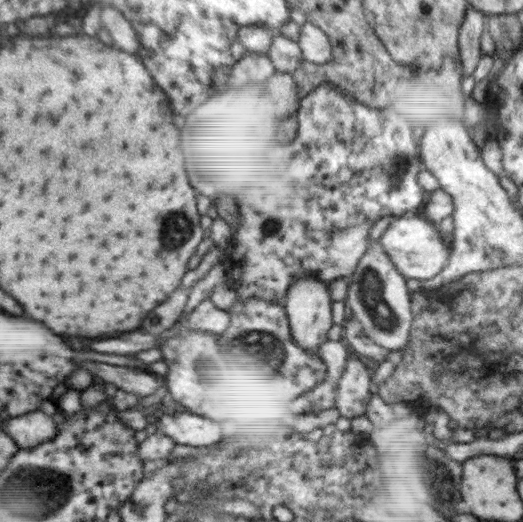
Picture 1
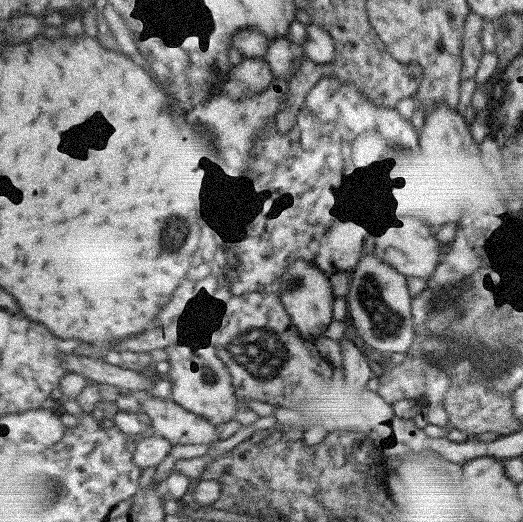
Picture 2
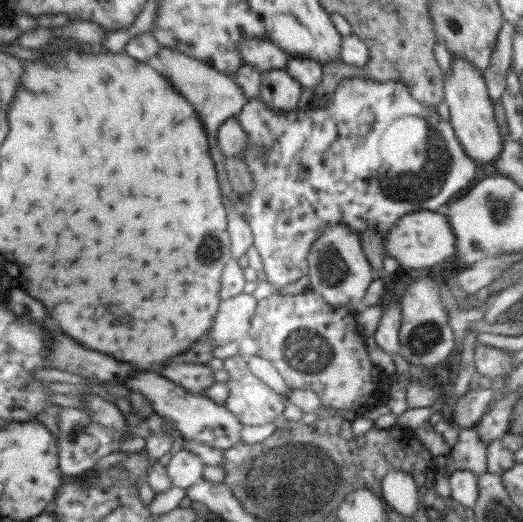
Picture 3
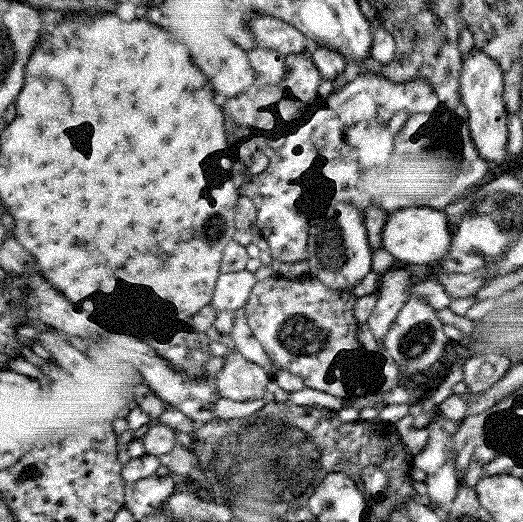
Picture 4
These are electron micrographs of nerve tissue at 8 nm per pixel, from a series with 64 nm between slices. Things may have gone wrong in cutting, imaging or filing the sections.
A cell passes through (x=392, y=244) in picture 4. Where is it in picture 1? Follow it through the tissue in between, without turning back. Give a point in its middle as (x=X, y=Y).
(x=419, y=251)

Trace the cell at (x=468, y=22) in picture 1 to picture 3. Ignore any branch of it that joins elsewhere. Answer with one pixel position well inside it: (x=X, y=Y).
(x=497, y=73)

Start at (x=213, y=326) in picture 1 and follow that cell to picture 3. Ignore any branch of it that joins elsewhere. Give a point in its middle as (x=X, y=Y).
(x=235, y=319)

